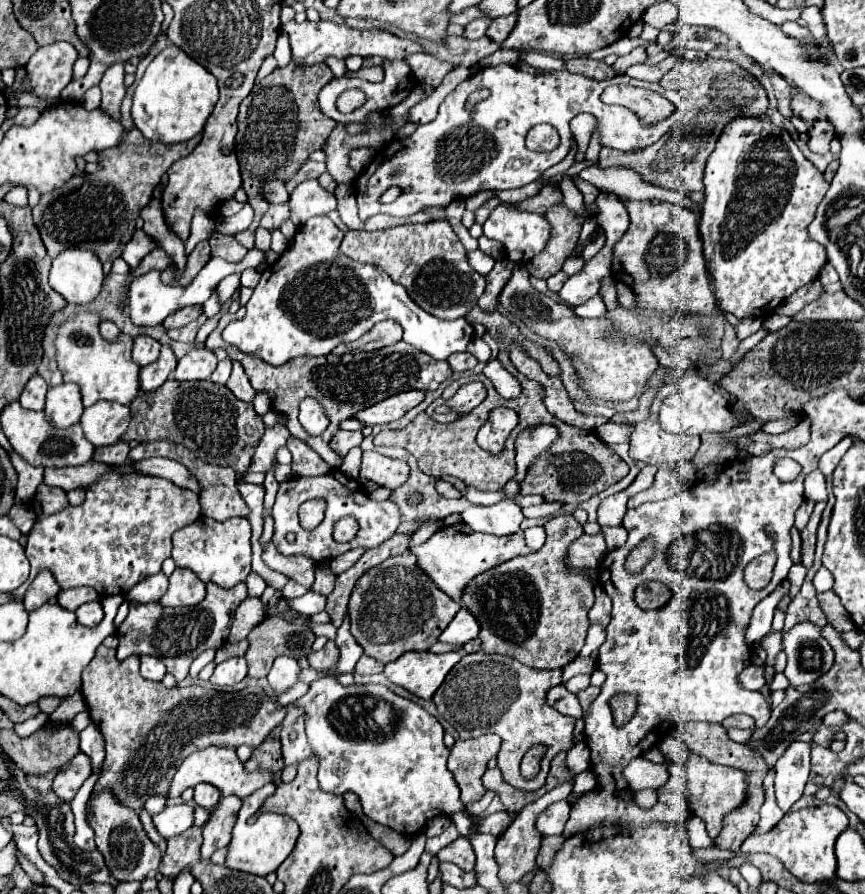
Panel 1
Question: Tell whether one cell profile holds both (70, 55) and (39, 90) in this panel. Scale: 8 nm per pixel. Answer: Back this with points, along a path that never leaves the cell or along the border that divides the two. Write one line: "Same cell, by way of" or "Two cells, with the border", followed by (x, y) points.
Same cell, by way of (54, 73), (43, 78)

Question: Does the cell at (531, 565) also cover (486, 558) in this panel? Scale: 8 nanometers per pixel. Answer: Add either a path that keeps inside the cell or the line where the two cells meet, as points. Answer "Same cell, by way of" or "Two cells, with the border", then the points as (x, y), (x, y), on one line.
Two cells, with the border (470, 581), (472, 578), (475, 578), (475, 575), (491, 570), (502, 564), (502, 562), (507, 562), (517, 557), (526, 557), (534, 552)

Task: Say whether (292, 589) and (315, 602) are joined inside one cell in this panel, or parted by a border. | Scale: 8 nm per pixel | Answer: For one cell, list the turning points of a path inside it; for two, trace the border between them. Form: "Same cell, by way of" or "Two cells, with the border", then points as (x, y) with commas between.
Two cells, with the border (285, 599), (298, 598), (300, 596), (304, 596), (304, 594), (308, 592), (308, 589)

